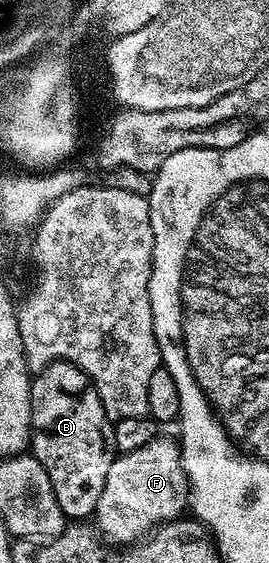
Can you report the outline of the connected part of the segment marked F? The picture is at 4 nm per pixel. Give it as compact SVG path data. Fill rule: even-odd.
M156 437L148 445L115 458L108 469L108 481L104 481L104 493L96 501L92 523L107 544L134 545L163 523L174 522L187 510L189 502L190 482L182 468L179 444Z

